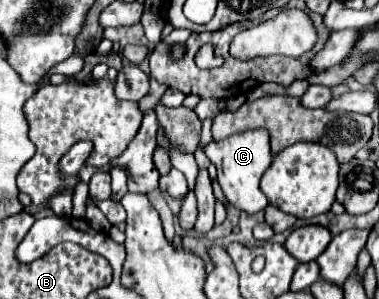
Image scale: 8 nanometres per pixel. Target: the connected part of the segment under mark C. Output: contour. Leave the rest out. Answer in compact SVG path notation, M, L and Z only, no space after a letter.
M254 128L240 134L232 134L218 142L210 142L204 148L204 152L212 160L212 164L218 168L218 184L222 186L222 192L226 194L232 206L248 214L256 214L268 206L268 198L260 190L260 178L272 162L270 134L266 132L266 128Z

